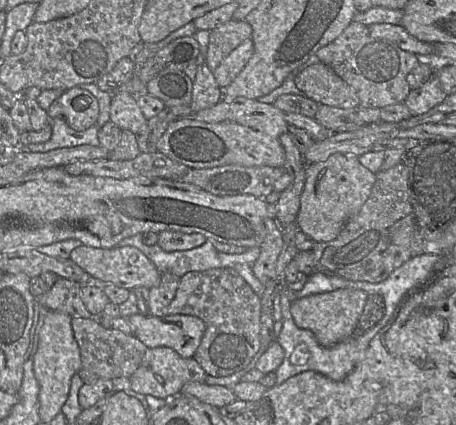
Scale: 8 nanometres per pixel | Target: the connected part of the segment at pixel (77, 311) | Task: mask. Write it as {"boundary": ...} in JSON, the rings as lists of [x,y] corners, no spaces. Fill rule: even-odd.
{"boundary":[[[58,278],[52,288],[36,300],[41,307],[64,312],[72,318],[94,318],[81,299],[81,287],[78,282]]]}

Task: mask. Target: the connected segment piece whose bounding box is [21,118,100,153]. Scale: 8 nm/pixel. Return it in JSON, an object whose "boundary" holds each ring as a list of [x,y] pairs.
{"boundary":[[[60,118],[50,120],[52,126],[51,138],[40,144],[30,144],[21,148],[28,152],[48,152],[61,148],[72,148],[81,145],[100,146],[98,139],[98,127],[92,126],[89,129],[78,132],[70,128],[67,123]]]}

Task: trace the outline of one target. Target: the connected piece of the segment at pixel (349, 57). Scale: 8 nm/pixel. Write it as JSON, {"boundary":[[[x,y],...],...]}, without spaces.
{"boundary":[[[354,20],[334,41],[320,48],[316,52],[316,56],[320,59],[320,62],[332,68],[337,75],[355,90],[360,105],[377,108],[404,102],[411,90],[407,82],[407,75],[420,62],[417,55],[402,50],[395,43],[371,36],[368,26]]]}

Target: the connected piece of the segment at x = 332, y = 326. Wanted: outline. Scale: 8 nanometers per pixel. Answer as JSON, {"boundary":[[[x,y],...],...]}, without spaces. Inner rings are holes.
{"boundary":[[[337,289],[294,300],[290,312],[297,327],[310,330],[321,346],[331,347],[354,333],[367,298],[368,294],[362,290]]]}

